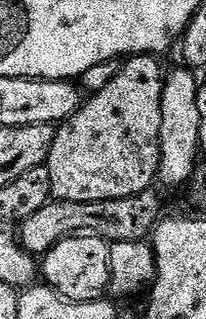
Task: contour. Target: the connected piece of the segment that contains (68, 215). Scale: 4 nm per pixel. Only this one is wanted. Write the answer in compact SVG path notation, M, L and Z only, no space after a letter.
M149 188L138 192L134 196L126 196L122 200L94 200L93 202L50 201L46 204L46 208L41 208L39 212L34 212L34 216L26 216L26 220L19 223L18 241L33 256L48 254L50 248L54 248L54 244L58 244L67 238L72 238L75 234L93 234L99 238L104 238L109 244L113 242L143 242L155 231L156 223L162 217L160 198L154 191L155 189Z

